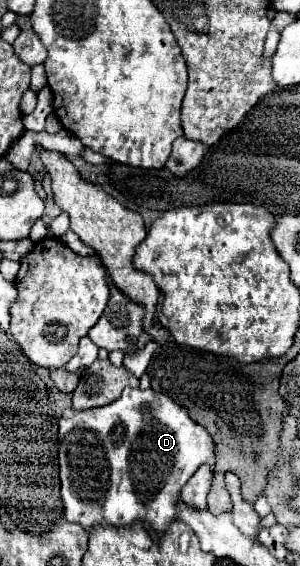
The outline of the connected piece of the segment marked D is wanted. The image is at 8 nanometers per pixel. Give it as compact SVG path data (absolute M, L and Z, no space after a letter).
M126 387L116 401L104 407L86 411L66 409L58 423L58 441L60 495L64 505L64 519L82 525L86 533L98 525L128 527L140 521L150 531L150 537L158 541L170 529L170 523L178 519L176 503L182 487L196 473L198 467L208 465L210 469L214 469L216 463L216 449L212 437L186 415L184 407L178 407L170 397L152 389L142 391Z

